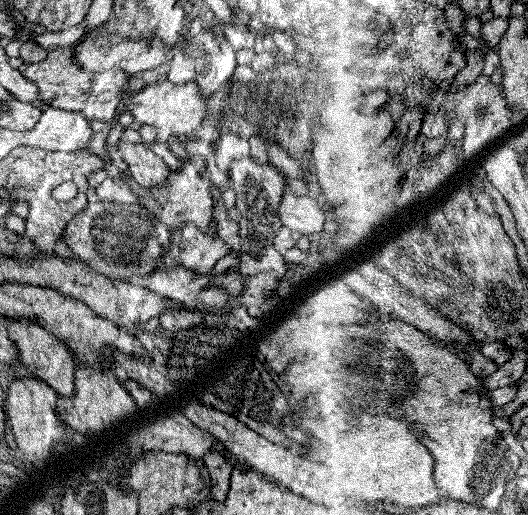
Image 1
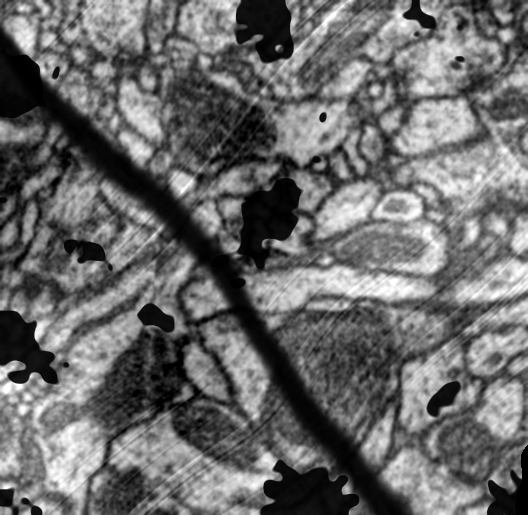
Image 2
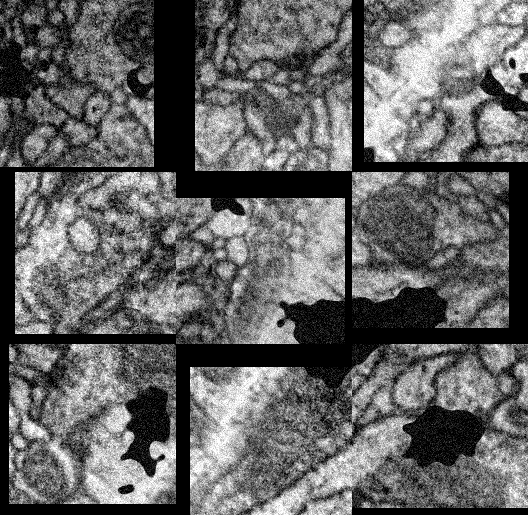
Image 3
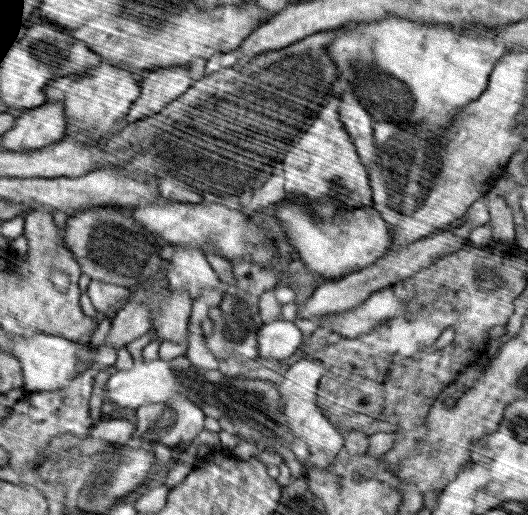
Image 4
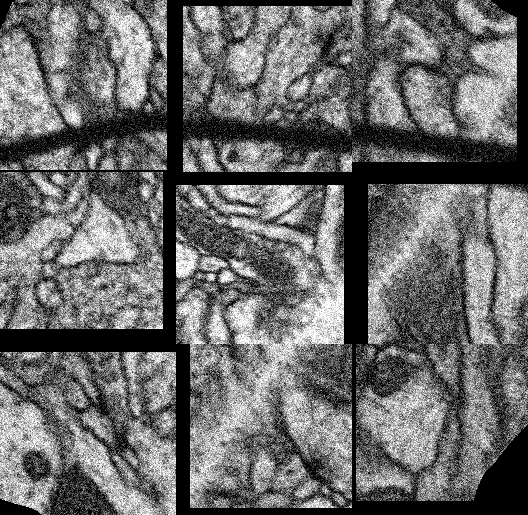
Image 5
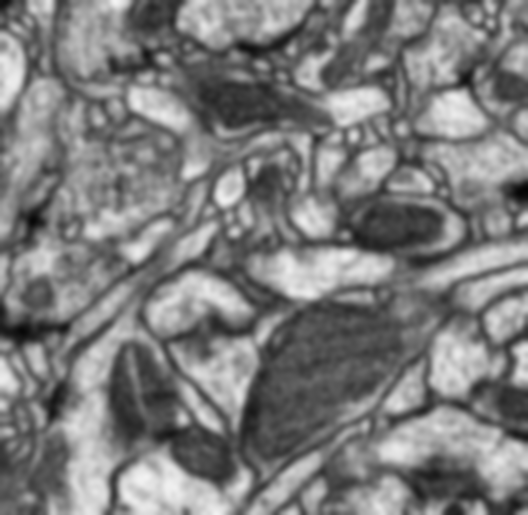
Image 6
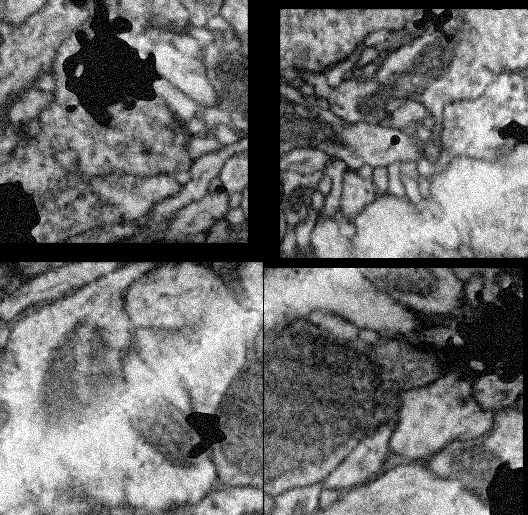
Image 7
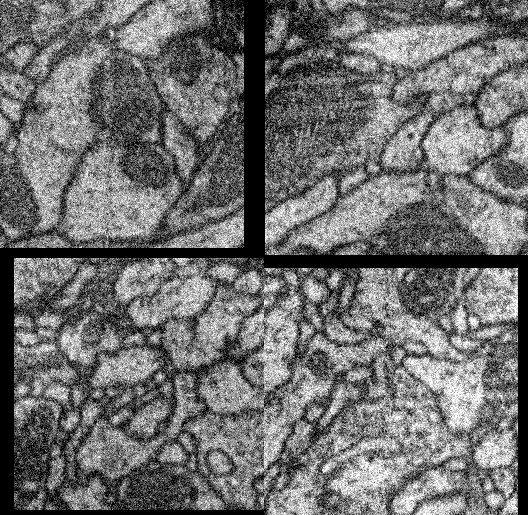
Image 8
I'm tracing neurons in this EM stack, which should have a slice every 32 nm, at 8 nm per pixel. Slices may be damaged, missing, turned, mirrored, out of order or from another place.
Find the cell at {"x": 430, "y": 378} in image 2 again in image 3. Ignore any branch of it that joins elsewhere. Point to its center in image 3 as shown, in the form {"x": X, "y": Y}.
{"x": 465, "y": 392}

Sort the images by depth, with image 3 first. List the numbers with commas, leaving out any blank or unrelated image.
3, 5, 8, 1, 4, 6, 7, 2

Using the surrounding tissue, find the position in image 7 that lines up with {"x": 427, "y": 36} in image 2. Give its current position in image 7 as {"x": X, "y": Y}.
{"x": 478, "y": 95}

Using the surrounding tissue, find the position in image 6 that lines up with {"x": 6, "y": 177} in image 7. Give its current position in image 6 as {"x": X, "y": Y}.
{"x": 19, "y": 267}

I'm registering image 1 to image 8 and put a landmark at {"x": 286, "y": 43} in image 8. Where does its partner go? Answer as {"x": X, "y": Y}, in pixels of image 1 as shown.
{"x": 244, "y": 311}

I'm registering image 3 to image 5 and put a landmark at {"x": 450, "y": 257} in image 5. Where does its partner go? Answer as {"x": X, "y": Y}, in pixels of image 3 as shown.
{"x": 335, "y": 440}

